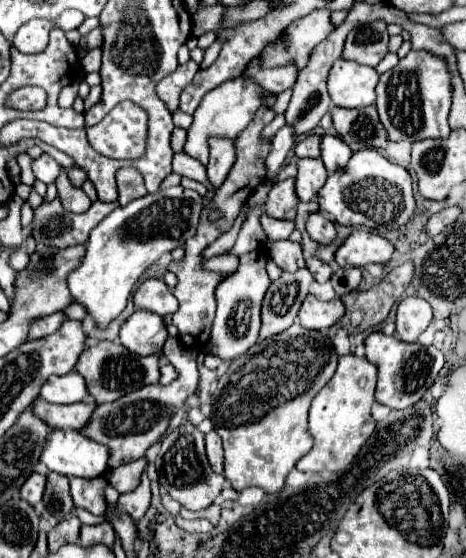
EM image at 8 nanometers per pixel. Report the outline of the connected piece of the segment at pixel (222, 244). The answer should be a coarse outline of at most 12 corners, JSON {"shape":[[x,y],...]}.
{"shape":[[247,205],[230,231],[220,235],[202,253],[205,259],[226,254],[246,218]]}

